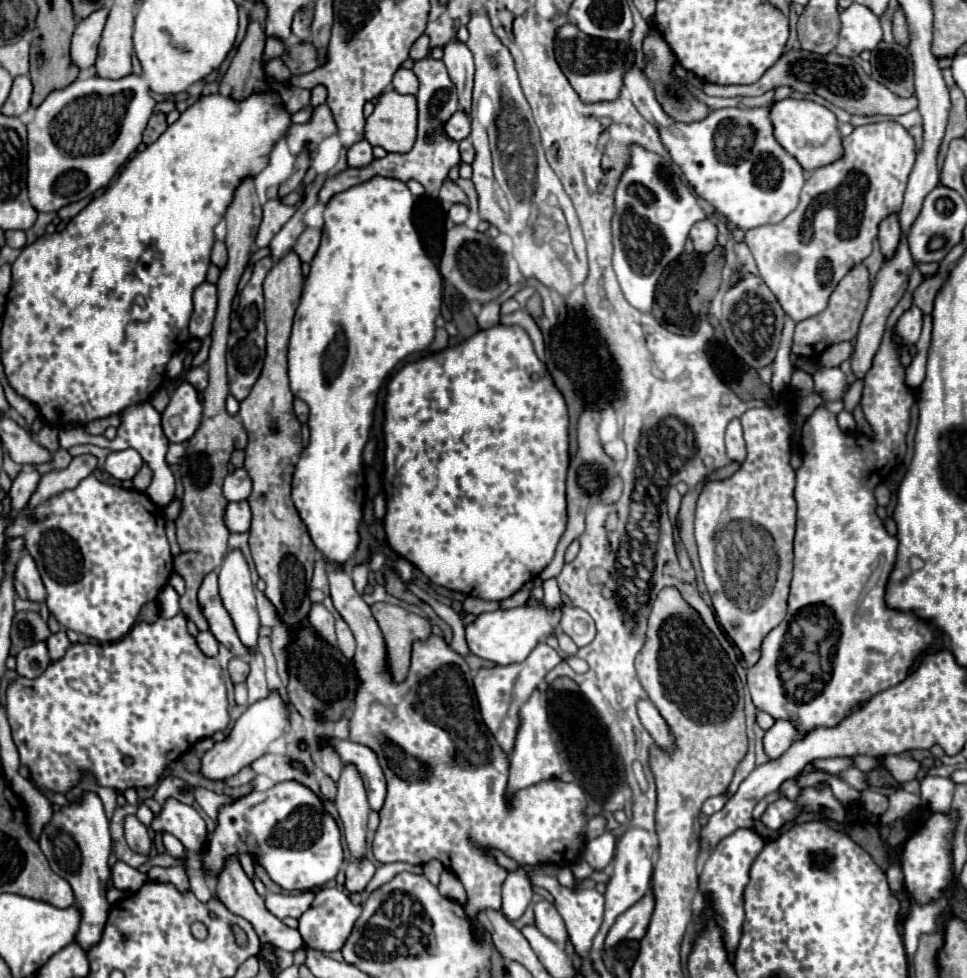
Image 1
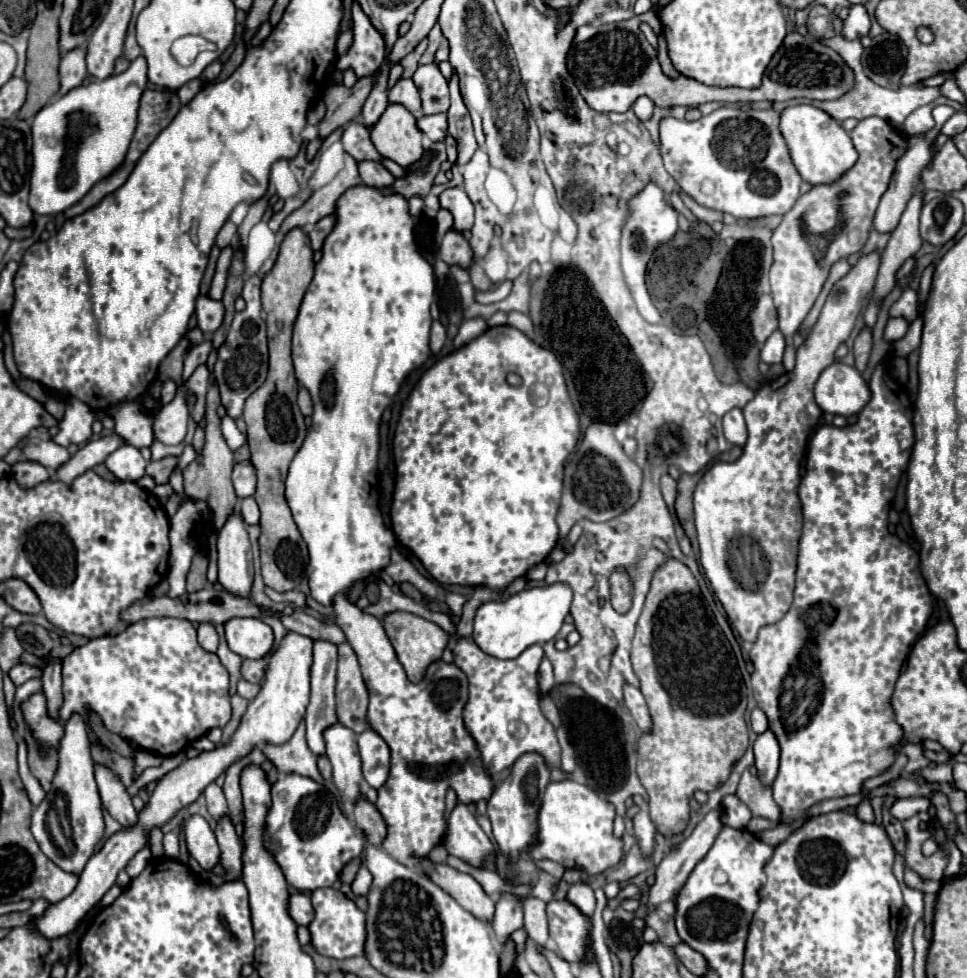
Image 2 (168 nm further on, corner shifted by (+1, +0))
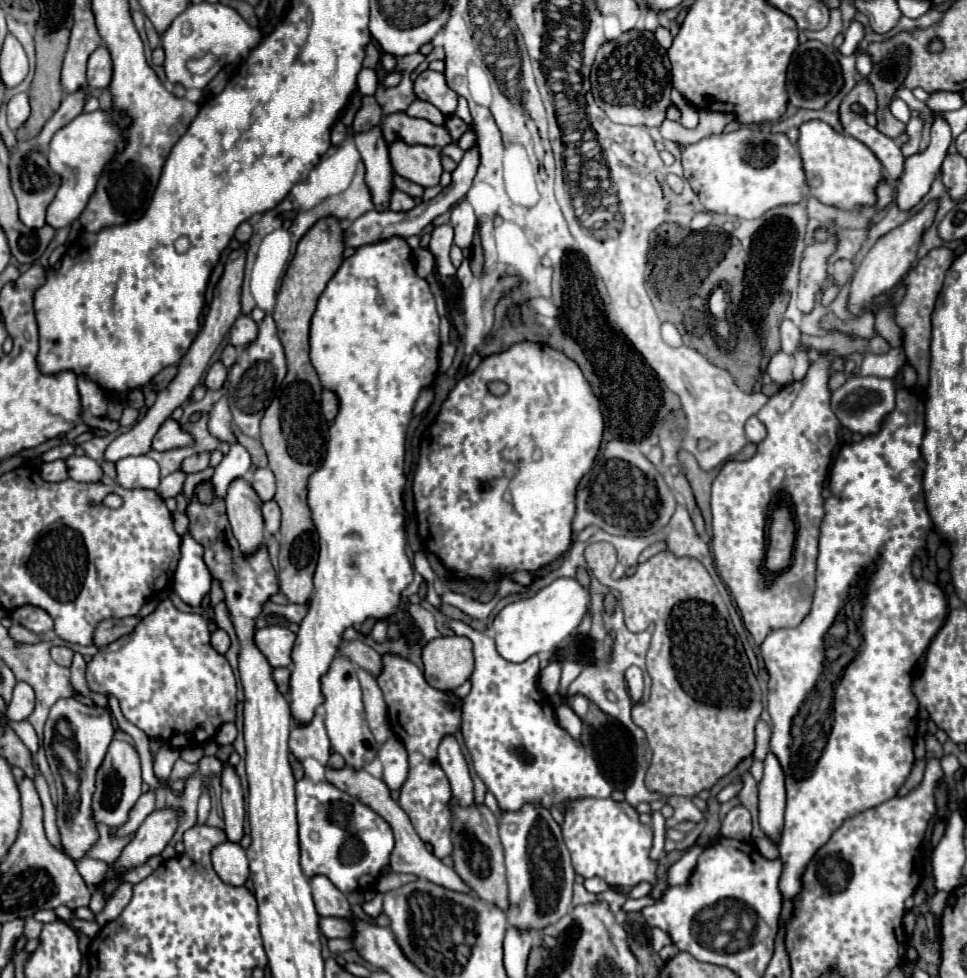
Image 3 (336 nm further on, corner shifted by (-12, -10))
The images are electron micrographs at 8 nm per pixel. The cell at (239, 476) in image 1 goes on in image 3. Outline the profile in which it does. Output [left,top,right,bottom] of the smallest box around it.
[251,469,275,501]

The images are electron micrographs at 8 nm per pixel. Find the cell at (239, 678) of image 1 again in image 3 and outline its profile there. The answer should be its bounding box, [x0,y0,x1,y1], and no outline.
[273,667,289,695]

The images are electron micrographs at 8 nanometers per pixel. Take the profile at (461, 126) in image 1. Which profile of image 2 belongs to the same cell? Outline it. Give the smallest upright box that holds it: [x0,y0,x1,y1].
[418,113,448,141]

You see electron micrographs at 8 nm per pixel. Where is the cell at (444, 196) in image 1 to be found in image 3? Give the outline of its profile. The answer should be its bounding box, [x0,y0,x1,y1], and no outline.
[451,201,477,249]

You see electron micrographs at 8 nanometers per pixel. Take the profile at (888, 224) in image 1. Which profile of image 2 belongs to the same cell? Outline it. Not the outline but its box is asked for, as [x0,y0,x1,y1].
[874,129,938,233]

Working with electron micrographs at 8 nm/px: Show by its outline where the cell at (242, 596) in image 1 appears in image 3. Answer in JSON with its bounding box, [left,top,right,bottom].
[227,479,263,557]

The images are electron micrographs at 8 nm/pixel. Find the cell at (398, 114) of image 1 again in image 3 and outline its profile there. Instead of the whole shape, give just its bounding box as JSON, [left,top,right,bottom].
[389,139,443,187]

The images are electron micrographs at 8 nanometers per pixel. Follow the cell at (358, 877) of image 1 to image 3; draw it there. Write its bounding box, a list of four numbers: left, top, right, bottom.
[363,893,383,917]

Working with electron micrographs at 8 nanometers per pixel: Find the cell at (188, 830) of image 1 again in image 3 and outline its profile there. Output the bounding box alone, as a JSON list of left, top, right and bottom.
[211,841,249,885]

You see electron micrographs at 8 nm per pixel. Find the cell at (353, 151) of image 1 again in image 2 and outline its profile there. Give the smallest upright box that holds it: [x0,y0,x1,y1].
[358,161,394,189]

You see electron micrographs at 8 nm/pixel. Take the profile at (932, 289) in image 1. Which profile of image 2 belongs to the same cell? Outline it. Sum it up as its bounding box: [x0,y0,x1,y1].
[888,291,918,323]

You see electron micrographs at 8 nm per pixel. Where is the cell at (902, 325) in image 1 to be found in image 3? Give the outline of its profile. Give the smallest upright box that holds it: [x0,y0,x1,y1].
[861,347,907,379]

